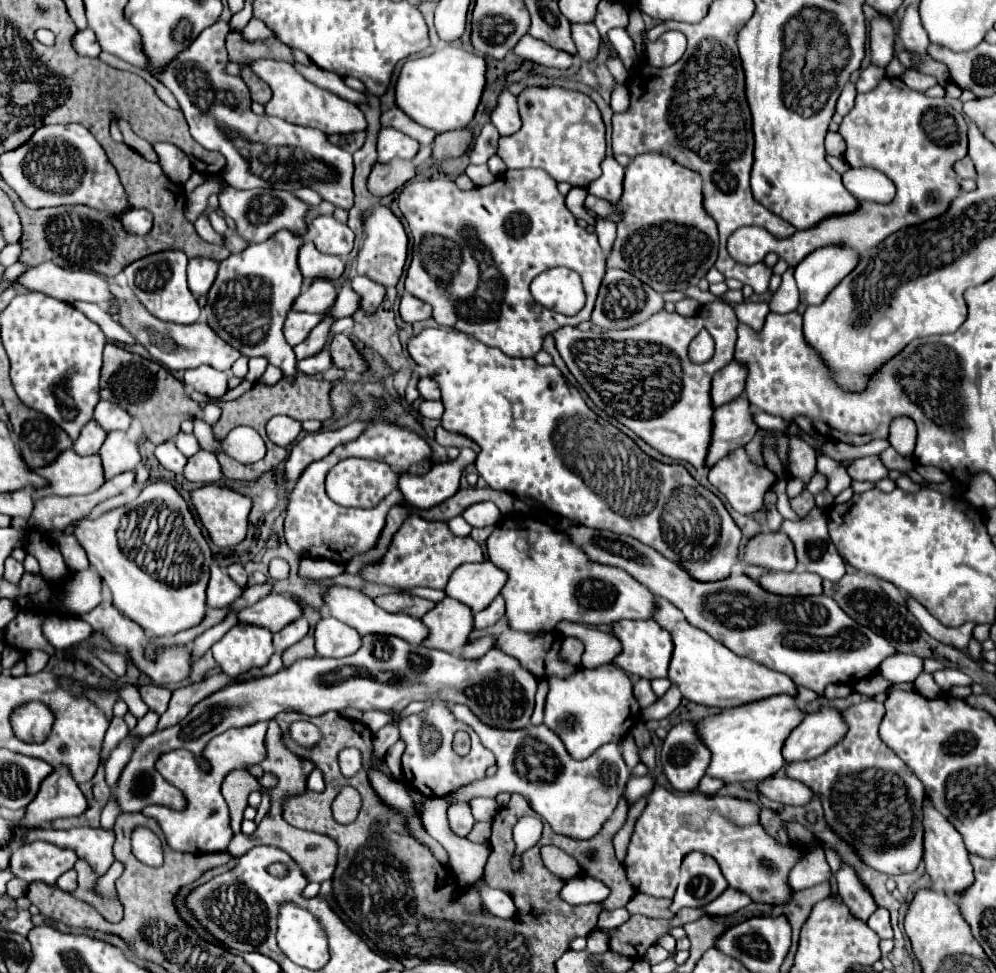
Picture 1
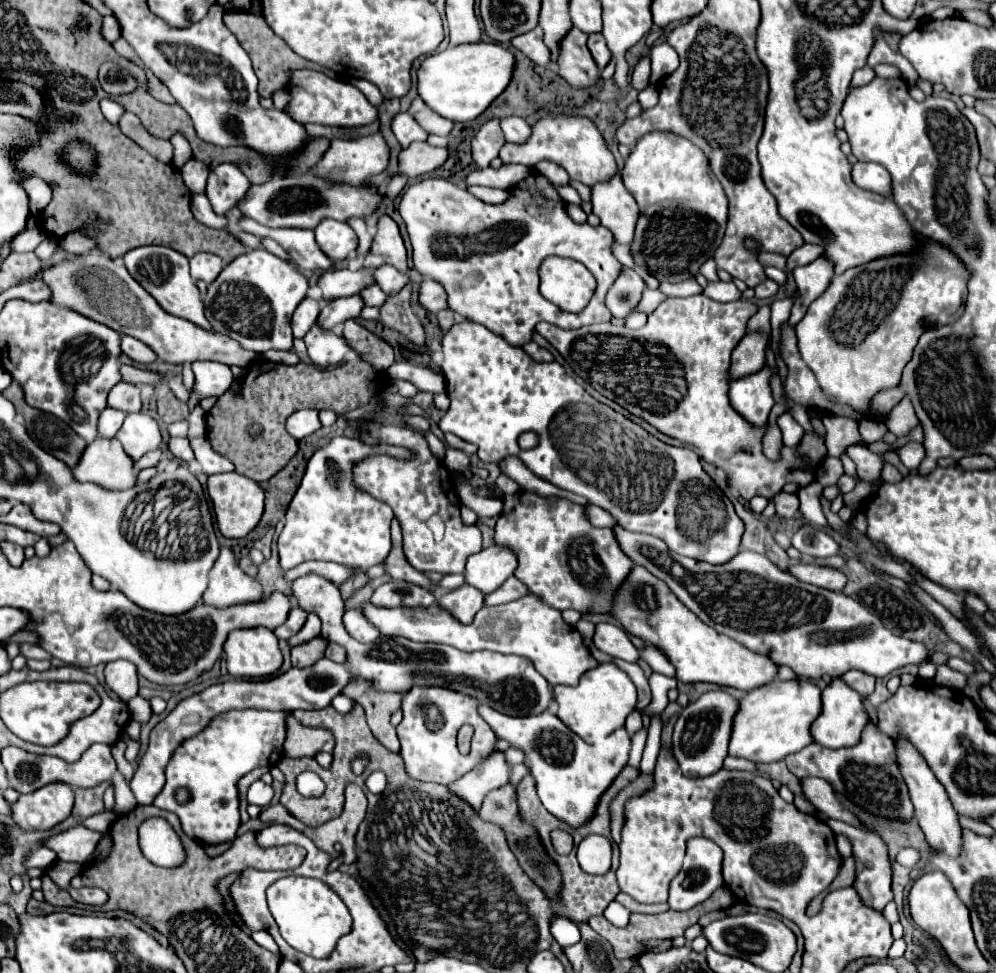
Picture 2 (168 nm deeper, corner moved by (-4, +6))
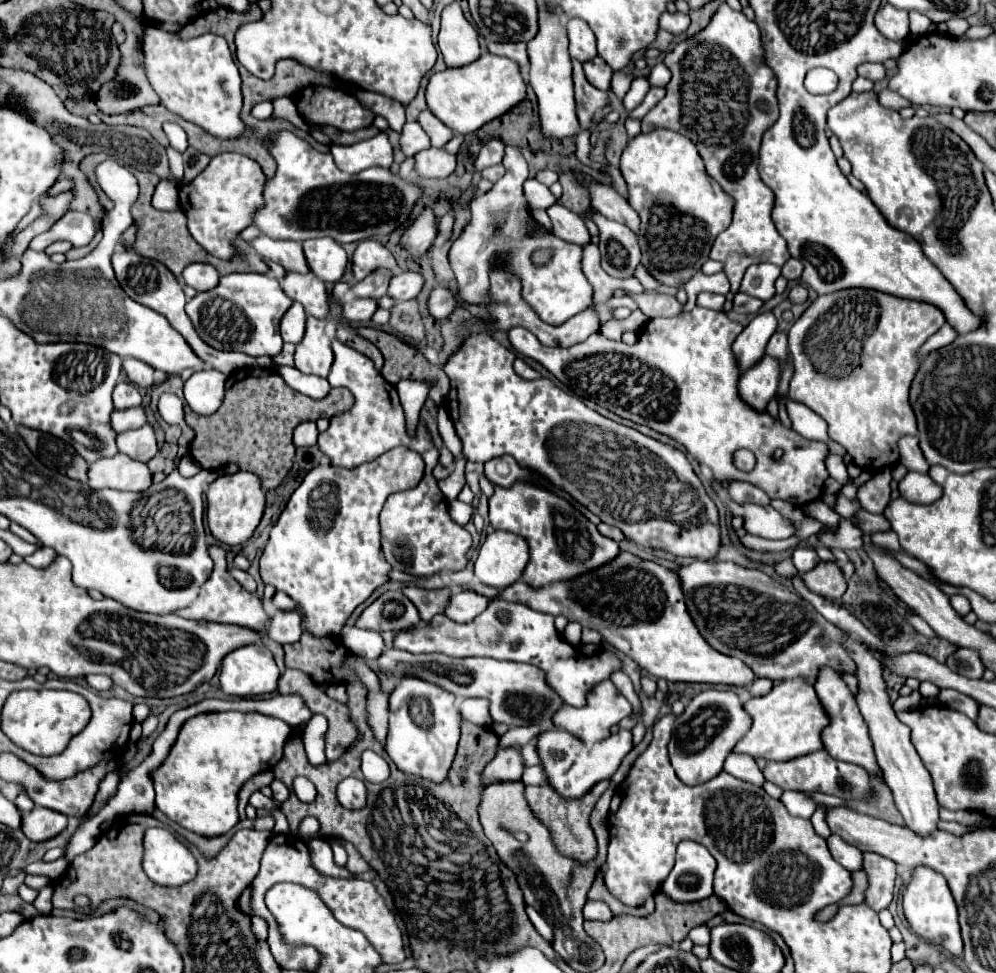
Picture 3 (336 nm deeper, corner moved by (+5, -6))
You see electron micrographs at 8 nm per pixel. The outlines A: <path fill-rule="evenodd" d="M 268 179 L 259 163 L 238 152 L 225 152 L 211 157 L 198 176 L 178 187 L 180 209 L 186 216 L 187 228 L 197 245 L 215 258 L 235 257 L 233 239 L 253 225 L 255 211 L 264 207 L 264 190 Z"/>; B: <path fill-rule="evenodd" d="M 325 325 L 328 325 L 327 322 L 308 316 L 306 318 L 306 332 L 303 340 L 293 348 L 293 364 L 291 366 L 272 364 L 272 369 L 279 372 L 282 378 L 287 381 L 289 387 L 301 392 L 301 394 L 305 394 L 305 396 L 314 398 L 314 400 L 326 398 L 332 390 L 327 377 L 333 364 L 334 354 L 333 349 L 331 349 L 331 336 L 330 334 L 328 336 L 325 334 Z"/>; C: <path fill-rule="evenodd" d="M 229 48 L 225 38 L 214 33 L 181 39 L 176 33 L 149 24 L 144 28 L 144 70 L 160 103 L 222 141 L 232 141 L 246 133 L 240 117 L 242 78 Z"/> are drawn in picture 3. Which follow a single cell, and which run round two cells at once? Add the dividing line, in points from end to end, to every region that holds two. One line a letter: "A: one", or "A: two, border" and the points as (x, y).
A: one
B: two, border (293, 364), (302, 373), (326, 378)
C: one

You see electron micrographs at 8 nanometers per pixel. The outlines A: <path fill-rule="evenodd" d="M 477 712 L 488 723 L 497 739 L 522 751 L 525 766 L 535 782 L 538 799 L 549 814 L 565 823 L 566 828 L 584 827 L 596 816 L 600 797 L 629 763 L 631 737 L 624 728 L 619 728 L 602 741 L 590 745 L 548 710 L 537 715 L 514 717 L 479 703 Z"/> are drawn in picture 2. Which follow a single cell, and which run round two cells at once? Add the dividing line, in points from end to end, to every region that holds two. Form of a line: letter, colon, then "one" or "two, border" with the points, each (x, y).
A: one

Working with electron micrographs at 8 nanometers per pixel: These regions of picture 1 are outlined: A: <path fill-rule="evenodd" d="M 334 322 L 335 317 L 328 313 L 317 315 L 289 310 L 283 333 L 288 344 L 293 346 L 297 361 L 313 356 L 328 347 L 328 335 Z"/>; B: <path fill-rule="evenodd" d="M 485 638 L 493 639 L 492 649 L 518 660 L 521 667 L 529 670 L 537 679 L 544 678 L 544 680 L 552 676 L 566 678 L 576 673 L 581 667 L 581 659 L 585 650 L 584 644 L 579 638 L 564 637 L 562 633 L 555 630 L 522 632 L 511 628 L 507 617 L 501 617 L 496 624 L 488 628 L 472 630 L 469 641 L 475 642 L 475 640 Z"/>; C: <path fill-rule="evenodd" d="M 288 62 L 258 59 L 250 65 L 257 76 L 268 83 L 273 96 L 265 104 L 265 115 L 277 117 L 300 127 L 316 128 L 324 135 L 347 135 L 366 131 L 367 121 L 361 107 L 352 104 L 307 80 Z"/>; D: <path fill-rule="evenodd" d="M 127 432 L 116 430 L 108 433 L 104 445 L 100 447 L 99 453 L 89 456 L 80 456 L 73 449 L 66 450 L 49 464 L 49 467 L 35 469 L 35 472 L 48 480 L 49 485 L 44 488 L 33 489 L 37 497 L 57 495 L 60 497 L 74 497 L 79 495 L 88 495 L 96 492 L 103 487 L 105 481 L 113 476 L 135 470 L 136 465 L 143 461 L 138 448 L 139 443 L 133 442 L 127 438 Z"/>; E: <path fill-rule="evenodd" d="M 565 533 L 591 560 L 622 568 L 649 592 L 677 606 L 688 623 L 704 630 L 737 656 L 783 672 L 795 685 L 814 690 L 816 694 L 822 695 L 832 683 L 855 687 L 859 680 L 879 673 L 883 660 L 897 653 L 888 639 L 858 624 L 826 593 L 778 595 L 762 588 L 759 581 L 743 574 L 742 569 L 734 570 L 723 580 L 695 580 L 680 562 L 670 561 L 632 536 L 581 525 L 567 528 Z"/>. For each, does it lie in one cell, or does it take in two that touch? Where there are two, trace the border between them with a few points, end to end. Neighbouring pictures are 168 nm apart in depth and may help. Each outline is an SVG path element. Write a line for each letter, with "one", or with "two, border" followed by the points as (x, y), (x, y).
A: two, border (323, 315), (307, 336), (293, 347)
B: two, border (565, 637), (561, 643), (560, 654), (569, 663), (575, 664), (578, 667)
C: one
D: two, border (99, 453), (102, 467), (105, 480)
E: one

